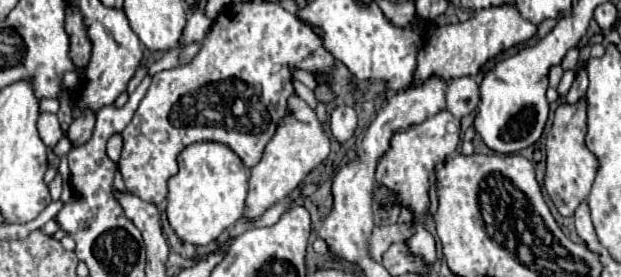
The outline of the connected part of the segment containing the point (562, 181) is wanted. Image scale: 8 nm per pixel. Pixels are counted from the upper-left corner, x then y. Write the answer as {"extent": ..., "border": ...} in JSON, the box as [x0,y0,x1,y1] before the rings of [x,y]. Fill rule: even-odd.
{"extent":[544,98,598,216],"border":[[[580,98],[576,104],[560,104],[554,114],[552,130],[546,138],[546,152],[548,152],[548,166],[546,166],[546,180],[544,186],[548,196],[552,198],[554,206],[562,216],[572,216],[576,206],[586,200],[590,194],[590,186],[596,178],[598,160],[586,148],[586,98]]]}

